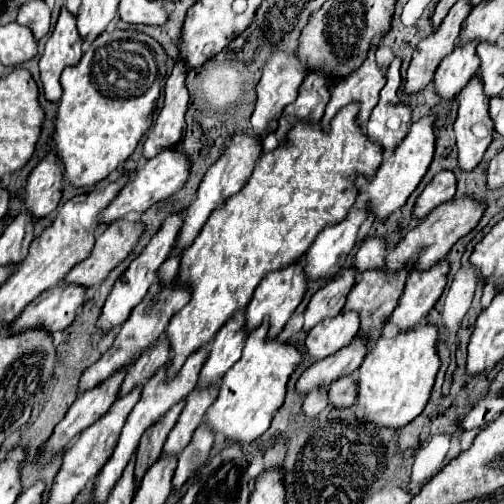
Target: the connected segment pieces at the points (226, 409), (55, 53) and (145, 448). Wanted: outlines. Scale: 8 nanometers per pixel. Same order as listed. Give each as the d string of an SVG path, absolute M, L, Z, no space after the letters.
M265 318L259 328L249 332L245 350L241 360L225 372L221 380L221 390L213 406L207 410L207 424L221 432L225 438L233 442L253 442L257 440L271 424L273 414L281 408L287 392L287 382L291 374L301 366L303 356L293 344L279 342L277 338L269 338L269 320Z
M63 8L53 28L53 34L45 44L45 52L39 60L41 84L43 84L45 98L49 102L57 102L61 98L59 76L63 68L75 66L81 60L81 54L83 54L81 46L83 46L83 40L75 28L75 16Z
M185 400L177 402L173 408L169 408L169 412L161 420L157 420L157 424L147 428L145 436L141 436L141 442L139 442L139 448L137 448L137 462L135 462L137 486L141 482L141 476L147 472L147 468L159 458L159 454L163 450L163 444L165 444L173 424L177 422L183 408L185 408Z

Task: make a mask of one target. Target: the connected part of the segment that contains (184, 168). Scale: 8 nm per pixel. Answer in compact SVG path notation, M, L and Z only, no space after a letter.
M177 146L177 148L171 148L169 152L159 152L155 158L147 160L141 168L135 170L133 178L129 180L131 184L131 192L129 192L129 184L123 186L117 194L117 198L109 204L109 208L105 208L105 212L101 212L101 218L99 218L99 224L101 226L107 226L119 218L123 218L125 214L129 212L145 212L149 206L157 204L159 200L165 200L169 198L171 194L175 194L177 190L181 190L181 186L187 182L189 178L189 158L183 154L183 150Z

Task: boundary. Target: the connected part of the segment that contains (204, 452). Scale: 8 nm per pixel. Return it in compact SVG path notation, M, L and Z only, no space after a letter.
M201 422L197 432L193 434L193 440L185 450L179 454L179 464L173 476L173 488L181 488L209 458L209 450L213 446L213 430Z

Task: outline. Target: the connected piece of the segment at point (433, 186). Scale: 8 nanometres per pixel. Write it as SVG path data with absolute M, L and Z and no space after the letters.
M449 170L439 172L427 186L425 190L419 194L413 214L417 218L425 218L433 208L437 208L441 202L447 202L455 196L455 188L457 188L457 180L455 174Z

